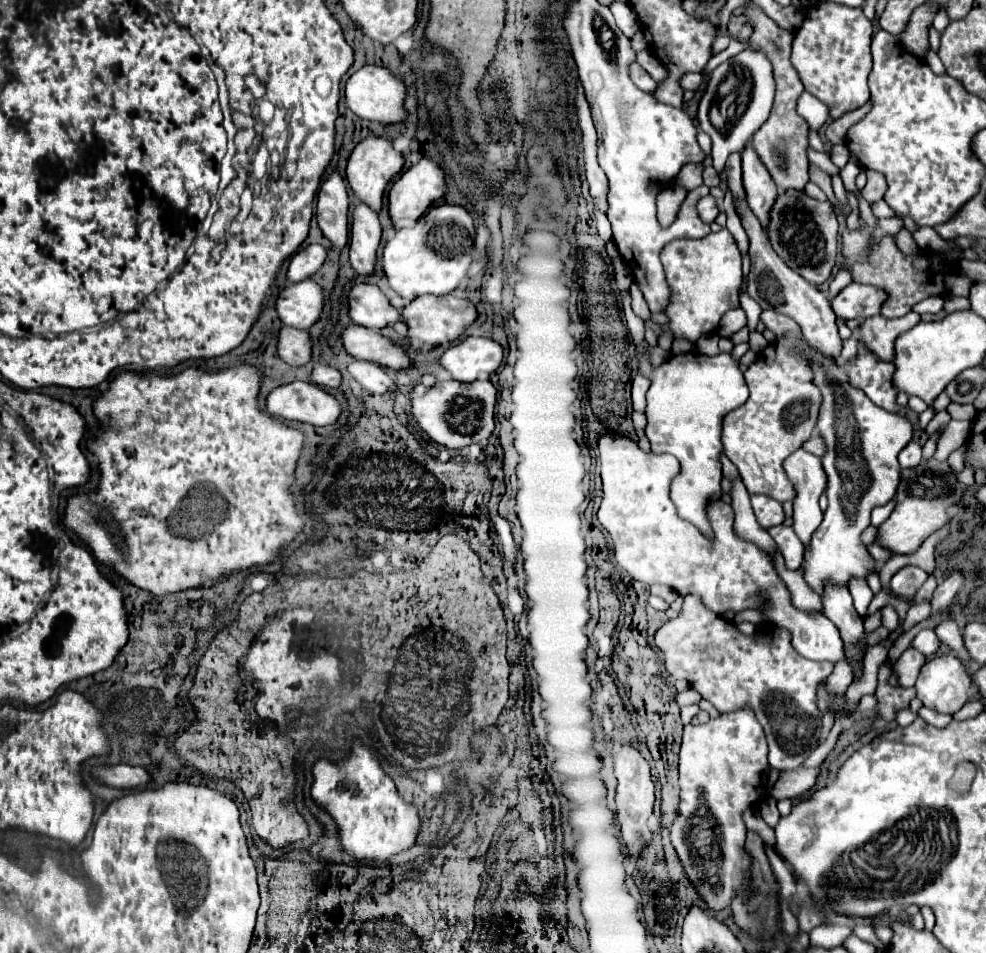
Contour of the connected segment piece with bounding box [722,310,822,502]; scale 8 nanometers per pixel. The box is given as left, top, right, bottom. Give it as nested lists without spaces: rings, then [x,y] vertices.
[[[774,310],[762,312],[762,322],[776,334],[776,342],[762,350],[760,360],[744,372],[750,388],[750,398],[738,410],[726,414],[722,424],[722,442],[726,456],[738,466],[742,482],[750,494],[766,494],[778,502],[794,500],[796,490],[788,480],[782,462],[796,452],[814,432],[822,394],[812,382],[810,346],[804,340],[800,326]]]

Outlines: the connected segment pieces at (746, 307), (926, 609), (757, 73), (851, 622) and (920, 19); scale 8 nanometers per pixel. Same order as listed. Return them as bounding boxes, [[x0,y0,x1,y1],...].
[[740,290,762,330],[902,602,932,632],[698,48,774,172],[822,584,890,680],[900,2,938,58]]

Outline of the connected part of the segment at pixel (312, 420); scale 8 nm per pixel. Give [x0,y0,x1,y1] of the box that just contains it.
[266,382,342,426]

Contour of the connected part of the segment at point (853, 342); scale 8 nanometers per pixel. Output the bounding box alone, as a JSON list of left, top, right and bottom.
[842,336,858,362]

